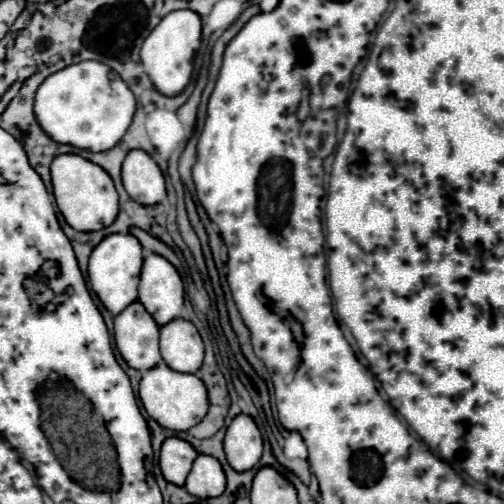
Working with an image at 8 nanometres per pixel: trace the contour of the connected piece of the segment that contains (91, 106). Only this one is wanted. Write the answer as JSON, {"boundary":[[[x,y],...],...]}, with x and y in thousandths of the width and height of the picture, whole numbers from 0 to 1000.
{"boundary":[[[159,121],[99,149],[75,173],[67,196],[71,236],[111,284],[135,284],[175,300],[222,296],[258,252],[266,220],[266,185],[202,121]]]}

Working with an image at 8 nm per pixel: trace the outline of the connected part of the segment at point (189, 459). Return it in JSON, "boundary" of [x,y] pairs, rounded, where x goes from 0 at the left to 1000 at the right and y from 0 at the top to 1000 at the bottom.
{"boundary":[[[333,867],[321,879],[321,899],[317,899],[317,931],[325,950],[361,966],[389,907],[393,899],[373,875],[353,867]]]}

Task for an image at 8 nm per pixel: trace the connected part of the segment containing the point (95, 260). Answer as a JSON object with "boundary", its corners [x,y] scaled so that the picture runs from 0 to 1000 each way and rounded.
{"boundary":[[[222,462],[190,486],[179,510],[175,526],[175,550],[183,577],[198,589],[198,597],[210,605],[210,613],[222,625],[234,625],[246,617],[262,597],[274,593],[274,554],[278,554],[278,534],[286,518],[286,498],[278,478],[266,466],[242,466],[242,462]]]}

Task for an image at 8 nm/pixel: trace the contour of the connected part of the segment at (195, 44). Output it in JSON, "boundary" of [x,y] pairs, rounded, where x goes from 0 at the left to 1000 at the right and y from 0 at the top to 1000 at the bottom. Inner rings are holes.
{"boundary":[[[353,18],[333,26],[313,46],[313,54],[290,73],[278,101],[278,117],[317,185],[349,188],[373,169],[381,149],[381,113],[397,93],[397,73],[401,73],[401,38],[389,22],[377,18]]]}

